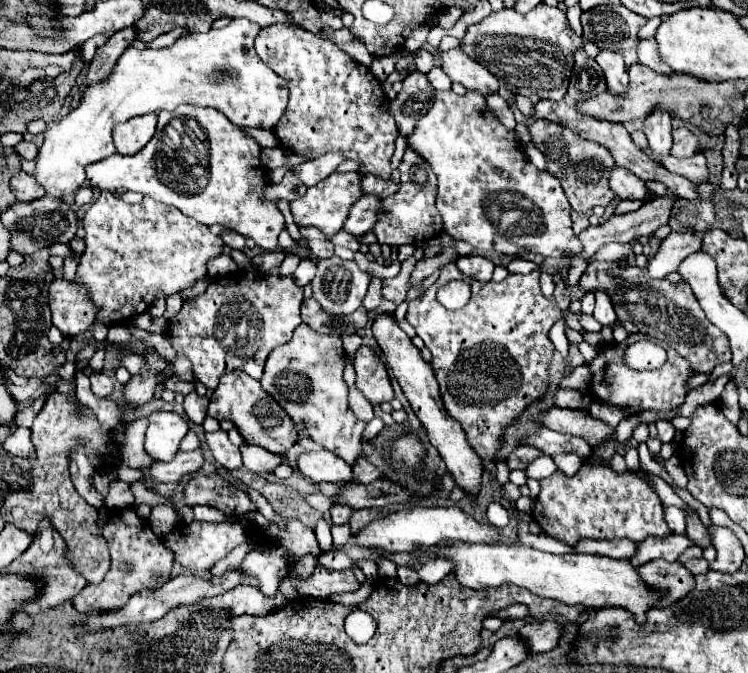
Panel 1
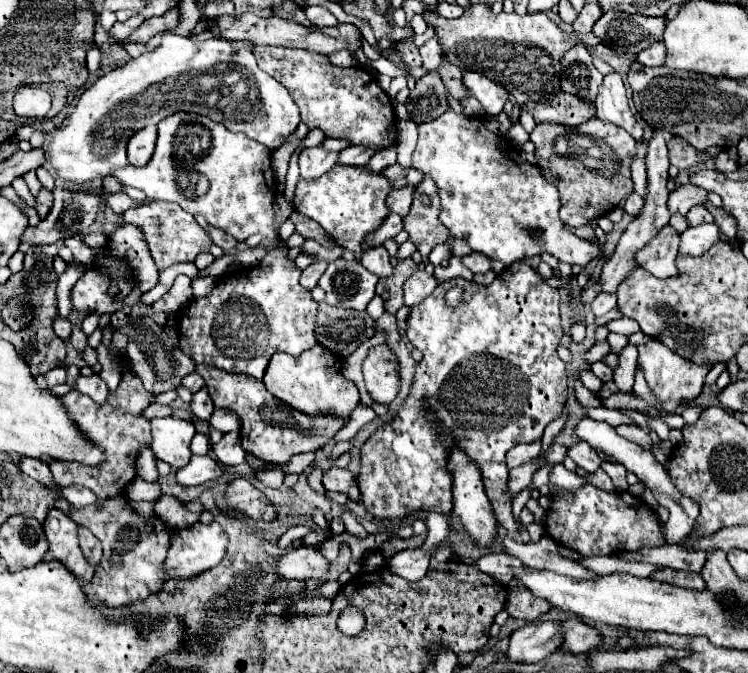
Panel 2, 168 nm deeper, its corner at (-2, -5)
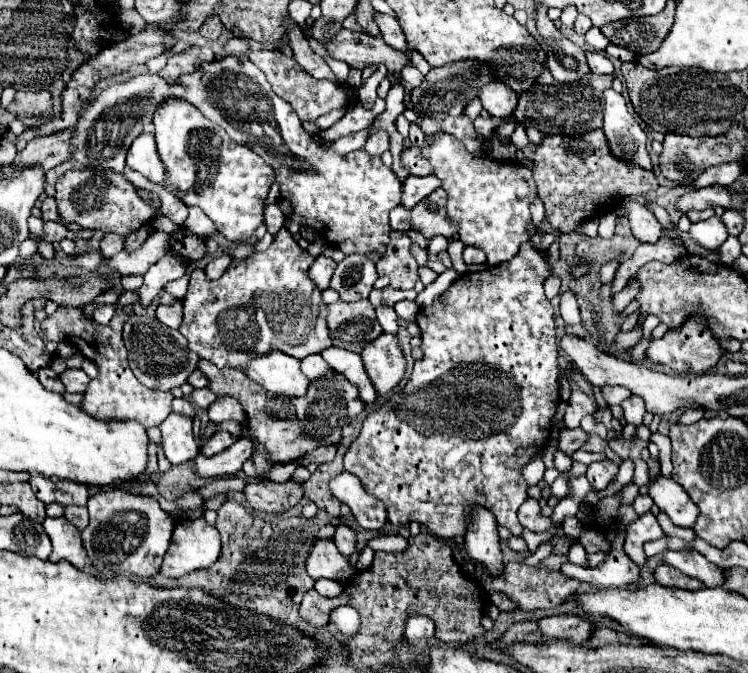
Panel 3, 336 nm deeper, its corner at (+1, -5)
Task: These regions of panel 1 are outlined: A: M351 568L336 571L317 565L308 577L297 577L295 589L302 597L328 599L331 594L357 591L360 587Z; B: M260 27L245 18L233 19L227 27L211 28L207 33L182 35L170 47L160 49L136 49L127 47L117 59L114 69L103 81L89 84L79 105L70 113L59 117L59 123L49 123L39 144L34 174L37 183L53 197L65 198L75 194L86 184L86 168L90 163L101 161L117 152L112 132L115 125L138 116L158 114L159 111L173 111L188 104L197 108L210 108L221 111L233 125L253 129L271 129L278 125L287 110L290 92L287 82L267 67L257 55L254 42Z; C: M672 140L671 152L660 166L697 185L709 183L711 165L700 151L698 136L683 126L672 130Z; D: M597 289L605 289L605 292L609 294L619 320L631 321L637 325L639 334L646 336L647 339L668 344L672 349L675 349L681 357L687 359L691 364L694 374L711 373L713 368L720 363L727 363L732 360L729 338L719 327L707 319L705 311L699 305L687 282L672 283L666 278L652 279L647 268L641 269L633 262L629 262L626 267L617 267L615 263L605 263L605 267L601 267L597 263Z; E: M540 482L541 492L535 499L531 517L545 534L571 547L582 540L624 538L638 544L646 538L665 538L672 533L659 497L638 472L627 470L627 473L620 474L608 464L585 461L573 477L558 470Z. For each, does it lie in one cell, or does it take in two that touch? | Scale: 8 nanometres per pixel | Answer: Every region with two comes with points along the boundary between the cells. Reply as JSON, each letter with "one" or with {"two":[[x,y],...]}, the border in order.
{"A":"one","B":"one","C":{"two":[[700,151],[688,157],[678,157],[670,154]]},"D":"one","E":"one"}

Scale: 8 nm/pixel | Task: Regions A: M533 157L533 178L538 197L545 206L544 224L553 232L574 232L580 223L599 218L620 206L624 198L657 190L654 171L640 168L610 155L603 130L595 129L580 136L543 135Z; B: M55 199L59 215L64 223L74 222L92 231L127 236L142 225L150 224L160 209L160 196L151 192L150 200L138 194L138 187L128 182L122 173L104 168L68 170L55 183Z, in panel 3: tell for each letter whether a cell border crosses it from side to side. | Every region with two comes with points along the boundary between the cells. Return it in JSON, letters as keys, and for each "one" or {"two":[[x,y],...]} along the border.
{"A":"one","B":"one"}

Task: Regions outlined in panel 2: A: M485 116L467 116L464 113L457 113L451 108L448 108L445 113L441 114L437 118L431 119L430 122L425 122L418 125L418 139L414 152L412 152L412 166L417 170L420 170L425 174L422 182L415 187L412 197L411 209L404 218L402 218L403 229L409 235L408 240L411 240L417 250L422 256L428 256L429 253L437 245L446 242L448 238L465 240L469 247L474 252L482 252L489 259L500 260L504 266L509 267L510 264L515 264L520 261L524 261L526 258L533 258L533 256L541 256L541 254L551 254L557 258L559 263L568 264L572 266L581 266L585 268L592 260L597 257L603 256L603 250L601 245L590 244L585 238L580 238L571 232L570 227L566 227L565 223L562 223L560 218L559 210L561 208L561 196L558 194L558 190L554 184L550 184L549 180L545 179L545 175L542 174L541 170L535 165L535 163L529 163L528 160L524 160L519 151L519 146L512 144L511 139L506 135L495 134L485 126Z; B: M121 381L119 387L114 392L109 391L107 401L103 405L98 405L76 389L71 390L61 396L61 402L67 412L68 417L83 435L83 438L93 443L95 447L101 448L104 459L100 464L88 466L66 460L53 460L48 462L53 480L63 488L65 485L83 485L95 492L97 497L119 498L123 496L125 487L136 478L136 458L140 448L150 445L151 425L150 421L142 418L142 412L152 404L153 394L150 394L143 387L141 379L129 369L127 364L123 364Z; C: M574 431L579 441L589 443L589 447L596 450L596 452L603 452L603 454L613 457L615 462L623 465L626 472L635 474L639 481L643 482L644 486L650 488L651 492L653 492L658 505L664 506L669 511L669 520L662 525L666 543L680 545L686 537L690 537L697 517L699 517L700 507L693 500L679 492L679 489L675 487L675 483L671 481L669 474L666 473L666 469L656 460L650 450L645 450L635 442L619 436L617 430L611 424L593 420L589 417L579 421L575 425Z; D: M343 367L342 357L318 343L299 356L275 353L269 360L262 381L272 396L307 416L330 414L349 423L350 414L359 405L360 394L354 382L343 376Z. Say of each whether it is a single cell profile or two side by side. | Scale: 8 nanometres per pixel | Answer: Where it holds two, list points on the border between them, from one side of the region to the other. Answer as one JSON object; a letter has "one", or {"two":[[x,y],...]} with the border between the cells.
{"A":{"two":[[426,176],[432,180],[437,188],[440,206],[437,217],[450,235]]},"B":"one","C":"one","D":"one"}

